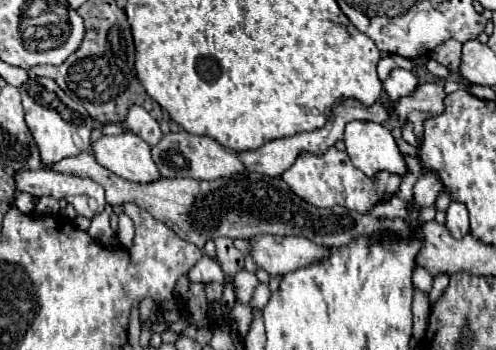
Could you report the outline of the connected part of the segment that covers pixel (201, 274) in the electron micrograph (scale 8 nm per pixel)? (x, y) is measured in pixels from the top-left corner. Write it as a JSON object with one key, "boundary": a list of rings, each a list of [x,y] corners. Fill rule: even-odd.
{"boundary":[[[203,256],[191,270],[191,282],[227,284],[227,276],[225,276],[225,272],[221,270],[221,266],[217,262],[213,262],[209,256]]]}

